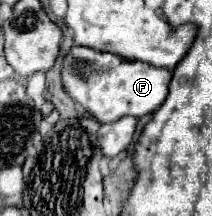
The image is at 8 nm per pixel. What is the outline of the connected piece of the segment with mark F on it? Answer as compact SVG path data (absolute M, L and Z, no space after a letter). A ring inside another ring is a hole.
M74 46L62 60L62 86L68 96L84 106L100 124L116 122L124 116L146 116L156 112L168 96L170 72L136 60L124 60L112 52L100 52L88 46Z

